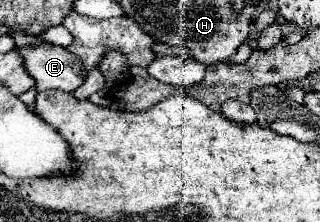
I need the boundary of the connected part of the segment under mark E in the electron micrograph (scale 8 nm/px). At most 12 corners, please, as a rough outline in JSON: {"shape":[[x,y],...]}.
{"shape":[[60,45],[20,49],[36,91],[78,89],[86,71]]}

